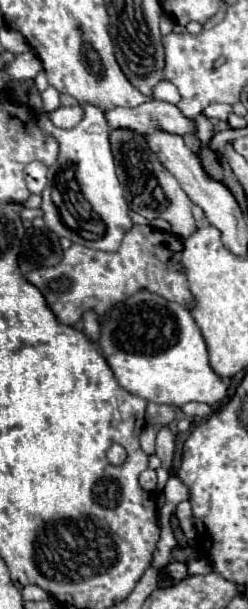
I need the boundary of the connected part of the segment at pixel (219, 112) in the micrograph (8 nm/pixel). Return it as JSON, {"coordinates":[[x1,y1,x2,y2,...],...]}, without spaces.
{"coordinates":[[214,103,214,105,208,105,202,113,204,113,206,117,216,117,216,119,226,121,226,117,230,115,230,111,232,111,232,105,226,105,226,103]]}

